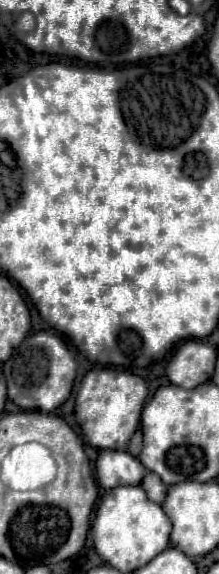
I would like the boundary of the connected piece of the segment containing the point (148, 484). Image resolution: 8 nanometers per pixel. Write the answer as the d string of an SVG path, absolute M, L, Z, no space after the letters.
M148 472L148 474L144 476L142 488L146 490L148 498L150 498L152 502L156 502L156 504L162 504L162 500L166 498L166 486L164 486L164 482L158 478L158 474L154 474L154 472Z

